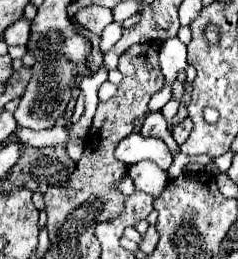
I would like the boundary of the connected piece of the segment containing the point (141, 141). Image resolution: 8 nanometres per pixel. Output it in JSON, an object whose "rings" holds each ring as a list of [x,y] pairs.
{"rings":[[[135,132],[129,138],[123,138],[115,150],[115,156],[127,166],[137,164],[141,160],[153,160],[163,170],[169,170],[173,162],[171,152],[161,138],[155,138],[155,136],[147,138],[141,132]]]}

